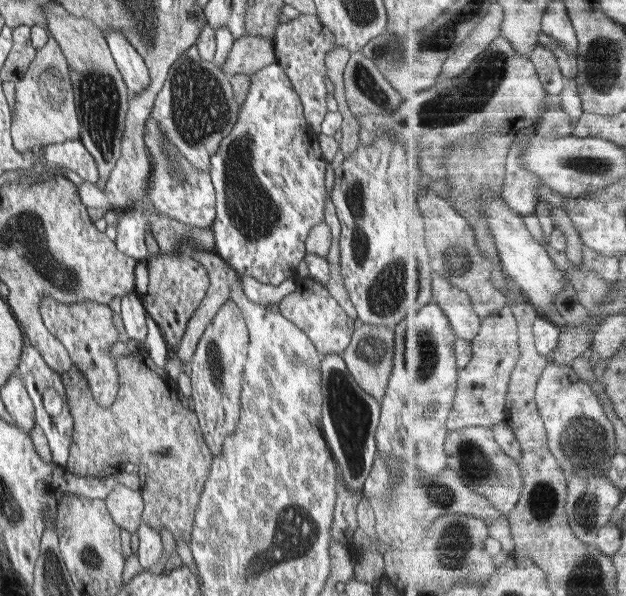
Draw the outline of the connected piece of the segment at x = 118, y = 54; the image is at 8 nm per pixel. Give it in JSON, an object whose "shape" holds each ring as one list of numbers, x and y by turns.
{"shape":[[108,28,104,36,117,68,126,82,130,99,139,96,150,83,149,71,143,57,134,49,122,31]]}

